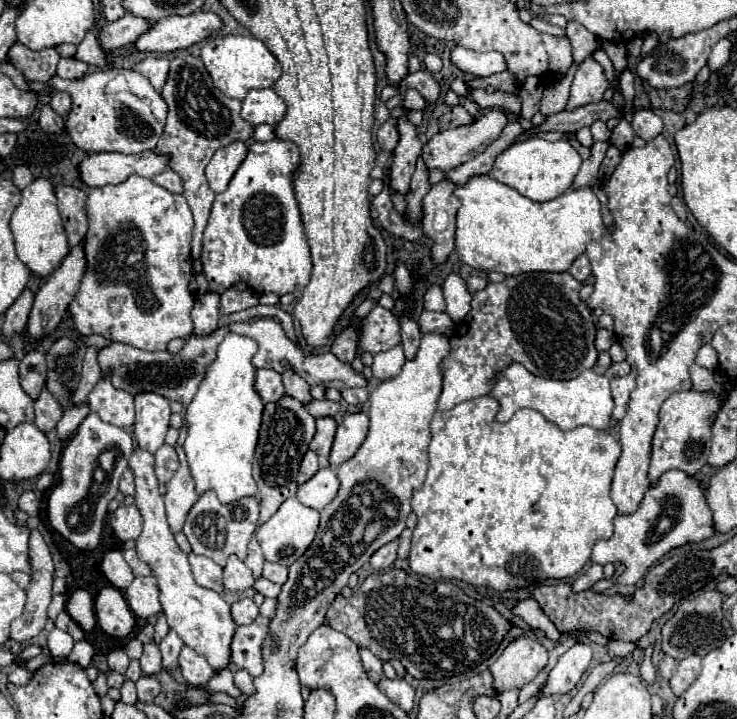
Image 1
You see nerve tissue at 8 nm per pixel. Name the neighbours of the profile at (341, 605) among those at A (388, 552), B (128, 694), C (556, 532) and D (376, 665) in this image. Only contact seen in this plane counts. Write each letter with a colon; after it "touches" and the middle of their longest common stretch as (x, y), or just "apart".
A: touches (382, 570)
B: apart
C: touches (443, 580)
D: touches (373, 653)

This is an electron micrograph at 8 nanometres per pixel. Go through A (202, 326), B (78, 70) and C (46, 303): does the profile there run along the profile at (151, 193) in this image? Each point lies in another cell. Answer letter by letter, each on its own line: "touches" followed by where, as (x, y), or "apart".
A: touches (191, 317)
B: apart
C: touches (82, 276)

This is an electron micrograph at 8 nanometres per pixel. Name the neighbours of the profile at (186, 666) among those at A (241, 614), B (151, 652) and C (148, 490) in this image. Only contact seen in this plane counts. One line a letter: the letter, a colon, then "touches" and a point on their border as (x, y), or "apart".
A: apart
B: apart
C: touches (201, 655)

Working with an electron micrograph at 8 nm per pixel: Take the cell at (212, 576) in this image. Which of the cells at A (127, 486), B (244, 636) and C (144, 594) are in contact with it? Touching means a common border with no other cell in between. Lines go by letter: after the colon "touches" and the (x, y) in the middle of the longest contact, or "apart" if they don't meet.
A: apart
B: apart
C: apart

